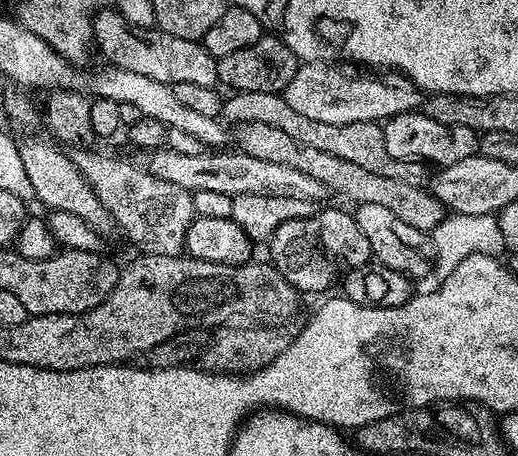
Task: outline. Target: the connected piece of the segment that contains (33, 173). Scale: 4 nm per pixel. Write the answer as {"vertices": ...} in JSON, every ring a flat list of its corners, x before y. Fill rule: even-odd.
{"vertices":[[26,135,22,139,19,138,17,145,26,175,29,176,31,186,36,192,35,200,41,201,46,207,45,210,70,211,70,215,79,215,81,219,86,219,86,223,90,223,90,227,94,227,99,233,111,234,114,222,110,211,100,202,98,195,94,195,89,181,78,171,71,156,67,152,64,153,53,138]]}

